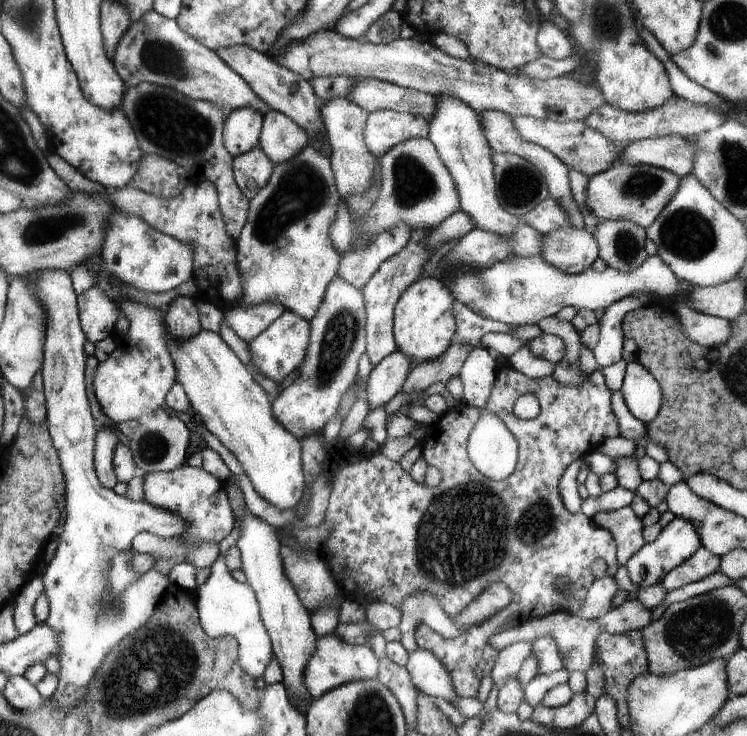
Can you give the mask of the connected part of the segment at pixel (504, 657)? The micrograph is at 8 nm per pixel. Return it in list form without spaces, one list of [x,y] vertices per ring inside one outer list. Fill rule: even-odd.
[[[513,642],[513,644],[505,646],[503,650],[499,650],[499,654],[495,658],[495,666],[491,670],[493,684],[497,688],[501,688],[509,676],[515,676],[521,668],[523,660],[531,654],[531,650],[533,650],[533,642]]]

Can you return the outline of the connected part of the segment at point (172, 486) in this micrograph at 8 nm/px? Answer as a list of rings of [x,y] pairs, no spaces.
[[[183,464],[183,468],[175,468],[173,472],[153,472],[145,474],[143,484],[145,502],[167,508],[175,514],[181,514],[189,520],[189,528],[183,532],[191,542],[221,542],[235,526],[235,514],[227,502],[225,484],[203,468],[193,468]]]

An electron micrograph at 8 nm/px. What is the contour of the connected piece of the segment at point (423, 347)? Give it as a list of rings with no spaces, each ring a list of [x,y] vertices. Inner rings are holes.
[[[435,276],[417,278],[411,286],[407,286],[405,294],[395,304],[393,318],[393,336],[397,344],[397,352],[405,354],[411,364],[421,364],[443,356],[443,352],[453,344],[455,336],[455,316],[453,316],[453,294],[441,280]]]

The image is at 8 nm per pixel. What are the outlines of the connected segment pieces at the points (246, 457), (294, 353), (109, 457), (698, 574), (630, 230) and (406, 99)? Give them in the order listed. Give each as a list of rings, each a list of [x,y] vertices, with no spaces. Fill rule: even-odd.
[[[201,330],[193,340],[179,344],[171,342],[171,336],[167,336],[167,348],[175,360],[177,382],[183,386],[191,402],[191,414],[201,418],[201,424],[237,458],[259,498],[275,506],[279,512],[293,510],[303,492],[303,440],[279,422],[269,394],[259,386],[259,382],[255,382],[253,374],[223,342],[221,334]]]
[[[285,308],[285,312],[265,328],[265,332],[261,332],[259,336],[255,336],[247,348],[249,348],[249,358],[251,358],[251,372],[261,374],[277,384],[283,384],[283,380],[293,374],[301,360],[305,358],[305,348],[309,344],[309,322],[301,320],[297,314],[289,312]]]
[[[109,430],[99,432],[95,438],[95,472],[99,476],[99,482],[107,488],[113,490],[115,484],[119,484],[115,472],[113,472],[113,452],[115,446],[119,444],[119,438]]]
[[[699,548],[699,550],[697,550],[691,558],[687,558],[683,564],[679,564],[679,566],[673,568],[673,570],[669,570],[659,584],[669,592],[669,590],[673,590],[673,588],[699,582],[699,580],[711,576],[713,572],[719,572],[719,556],[715,556],[715,554],[709,552],[707,548]]]
[[[599,220],[591,236],[597,244],[599,258],[607,262],[607,268],[631,272],[647,258],[643,248],[647,230],[631,220]]]
[[[375,78],[357,80],[353,92],[349,92],[349,102],[361,106],[363,110],[379,112],[379,110],[393,110],[399,114],[413,114],[421,116],[427,122],[433,120],[437,108],[437,96],[423,94],[417,90],[401,88],[391,82],[381,82]]]

